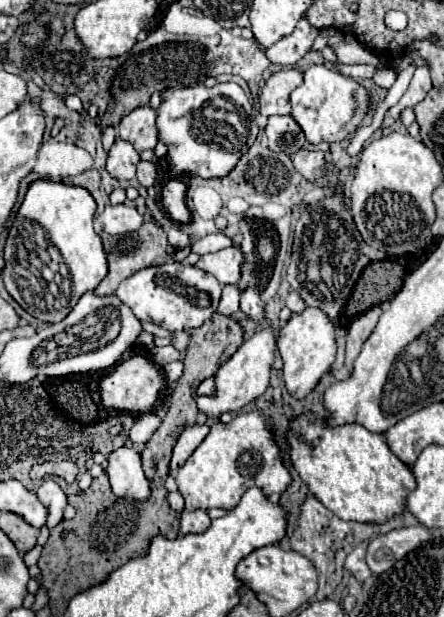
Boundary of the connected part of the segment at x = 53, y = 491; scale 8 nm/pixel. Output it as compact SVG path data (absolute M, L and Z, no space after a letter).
M44 479L40 489L36 491L36 495L48 507L48 513L50 513L46 526L49 530L54 529L62 521L62 511L66 505L66 495L64 495L62 487L54 479Z

